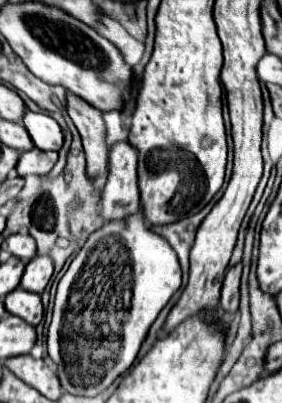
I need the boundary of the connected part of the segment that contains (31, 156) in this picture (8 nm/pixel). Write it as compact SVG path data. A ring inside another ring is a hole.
M31 149L31 151L25 151L19 157L17 173L21 177L27 177L27 175L47 175L53 169L55 163L57 163L57 153L55 151L43 153L41 149Z

